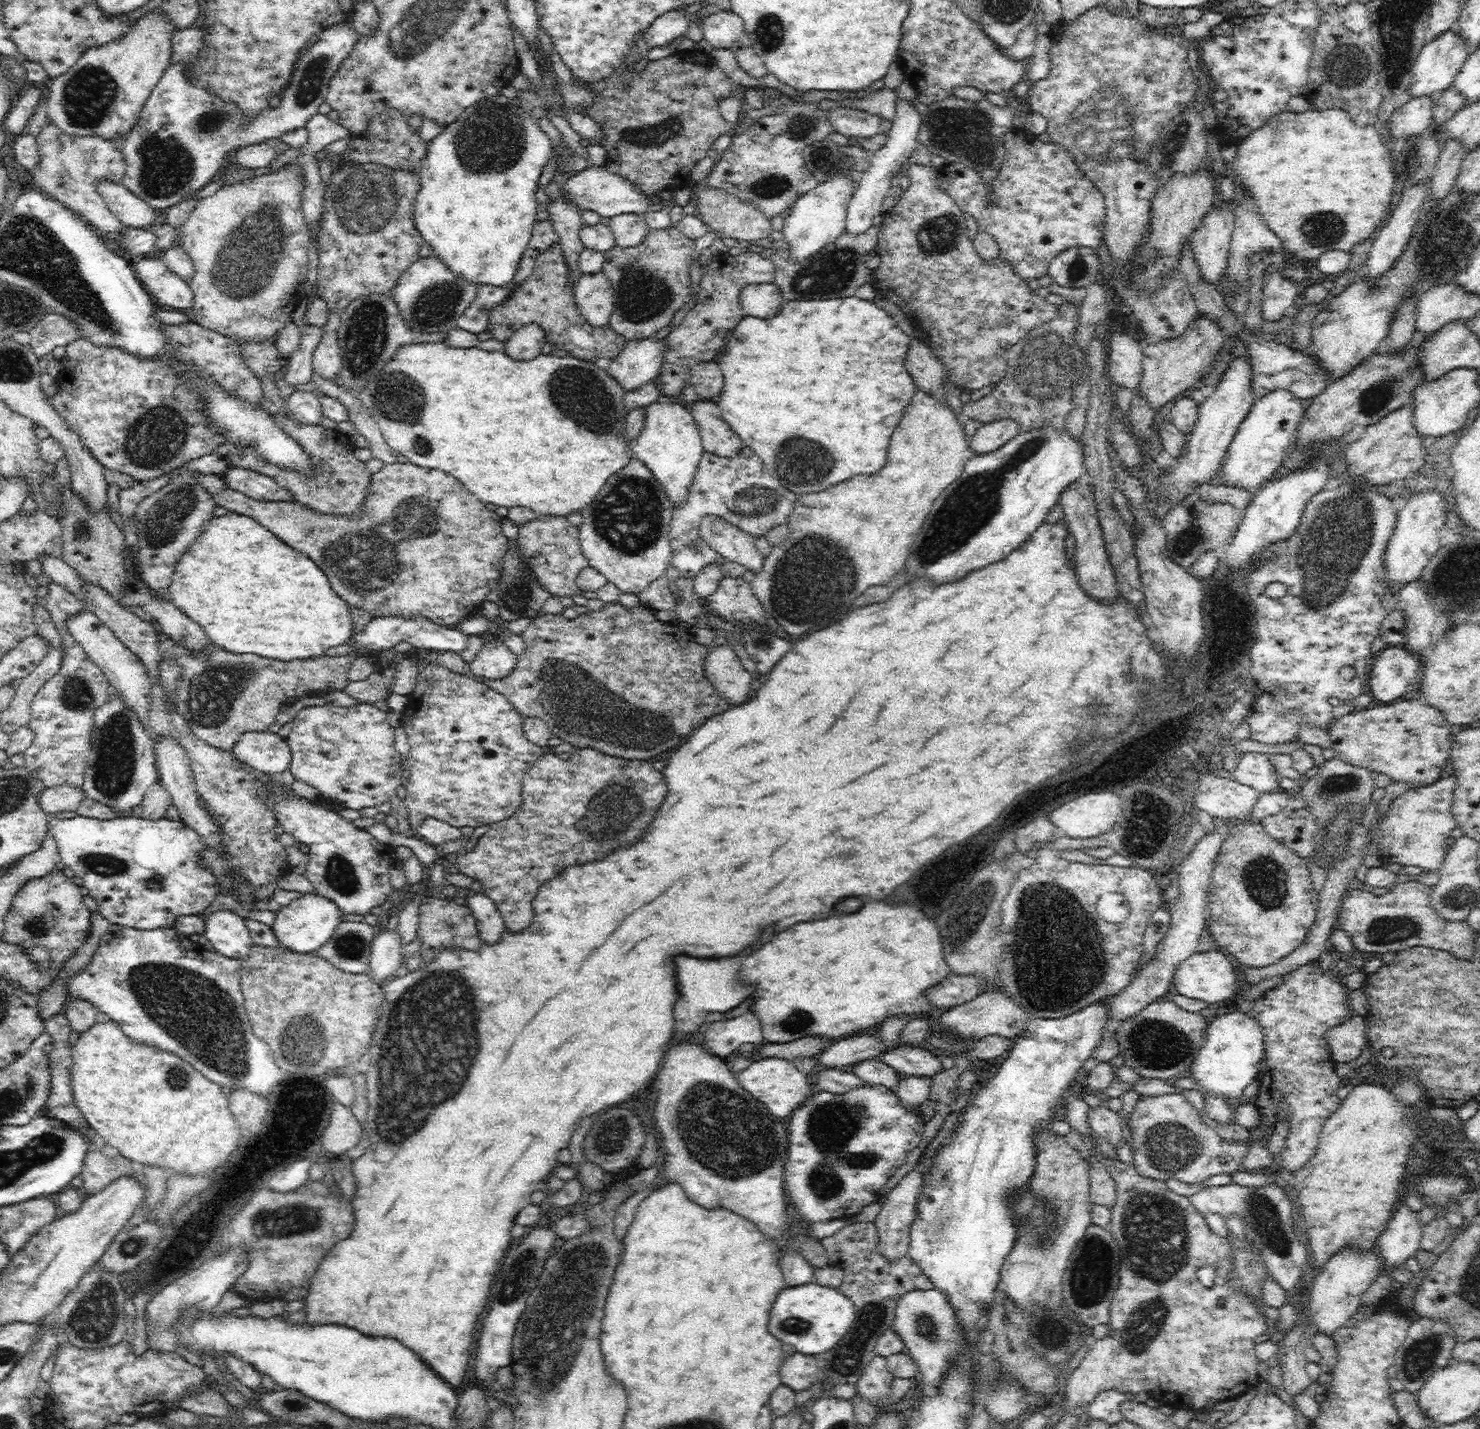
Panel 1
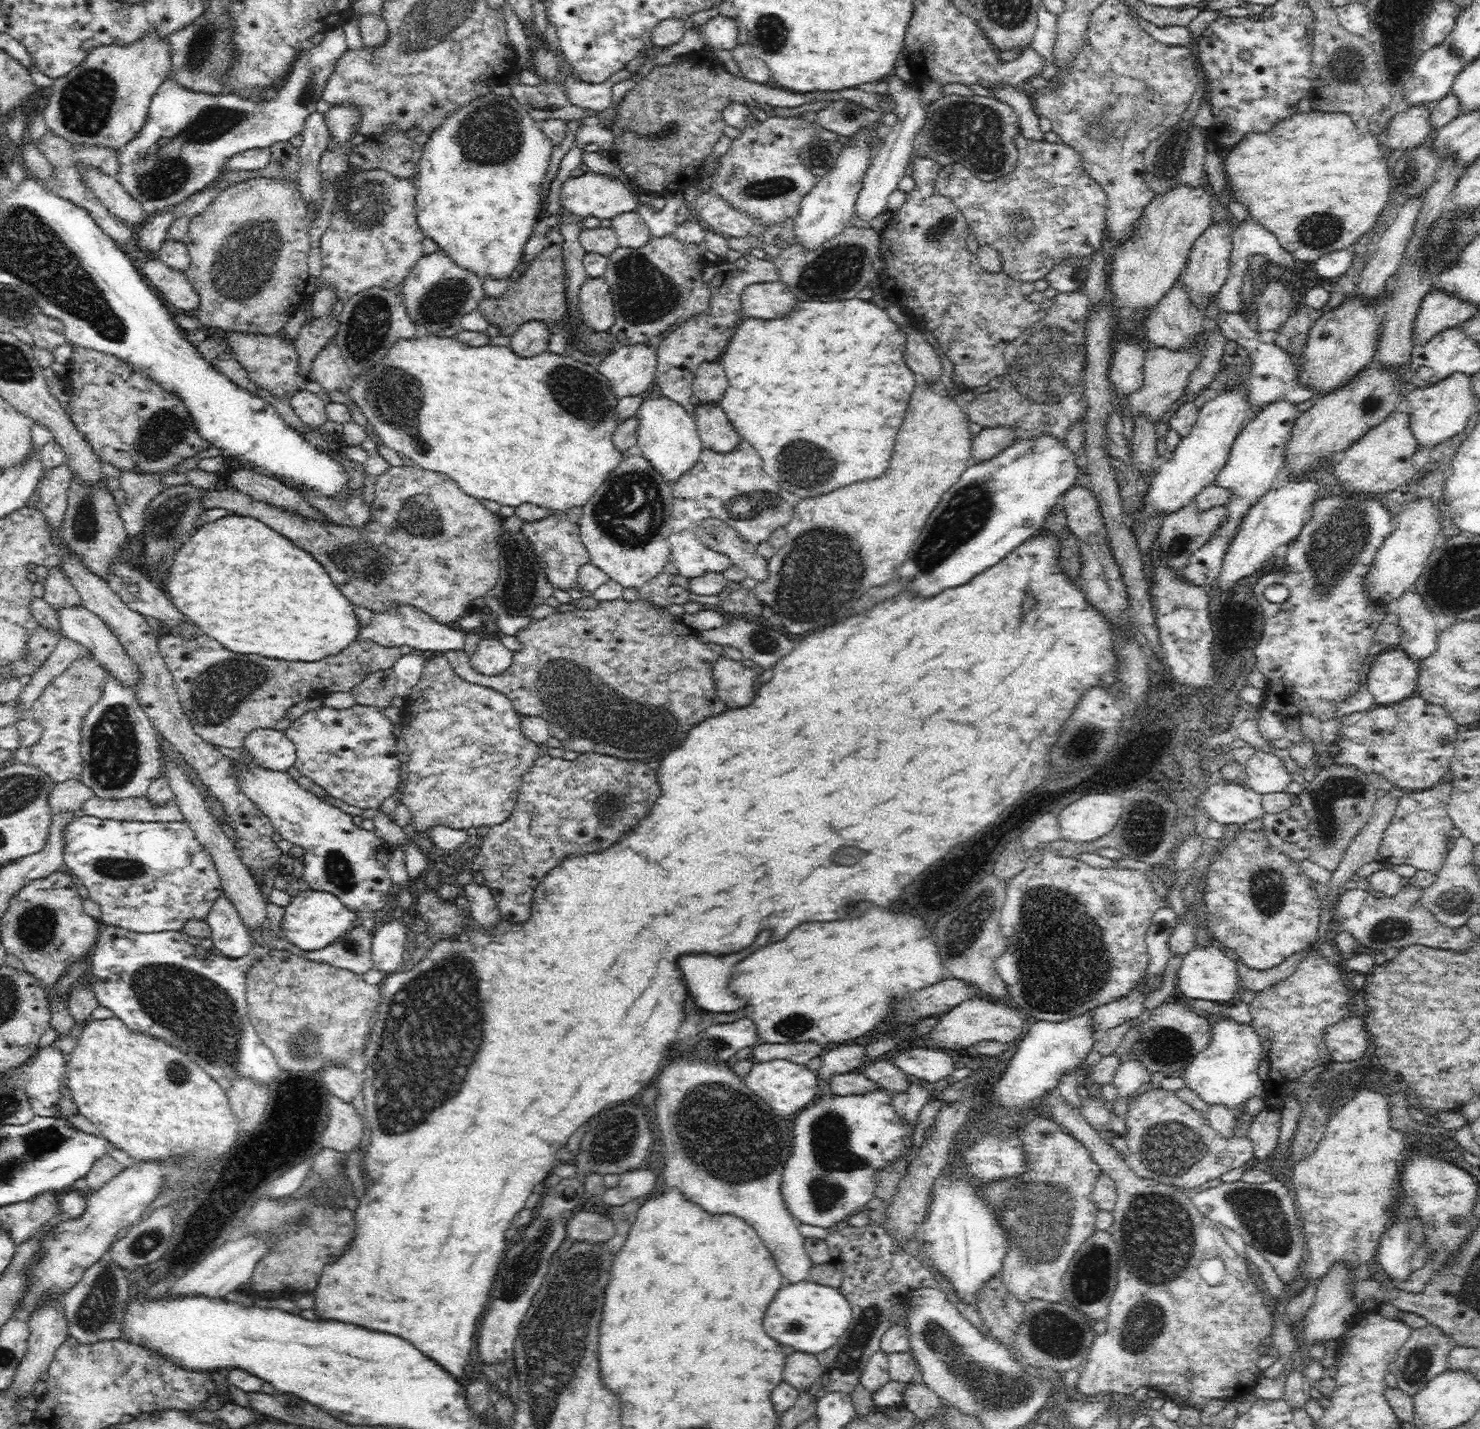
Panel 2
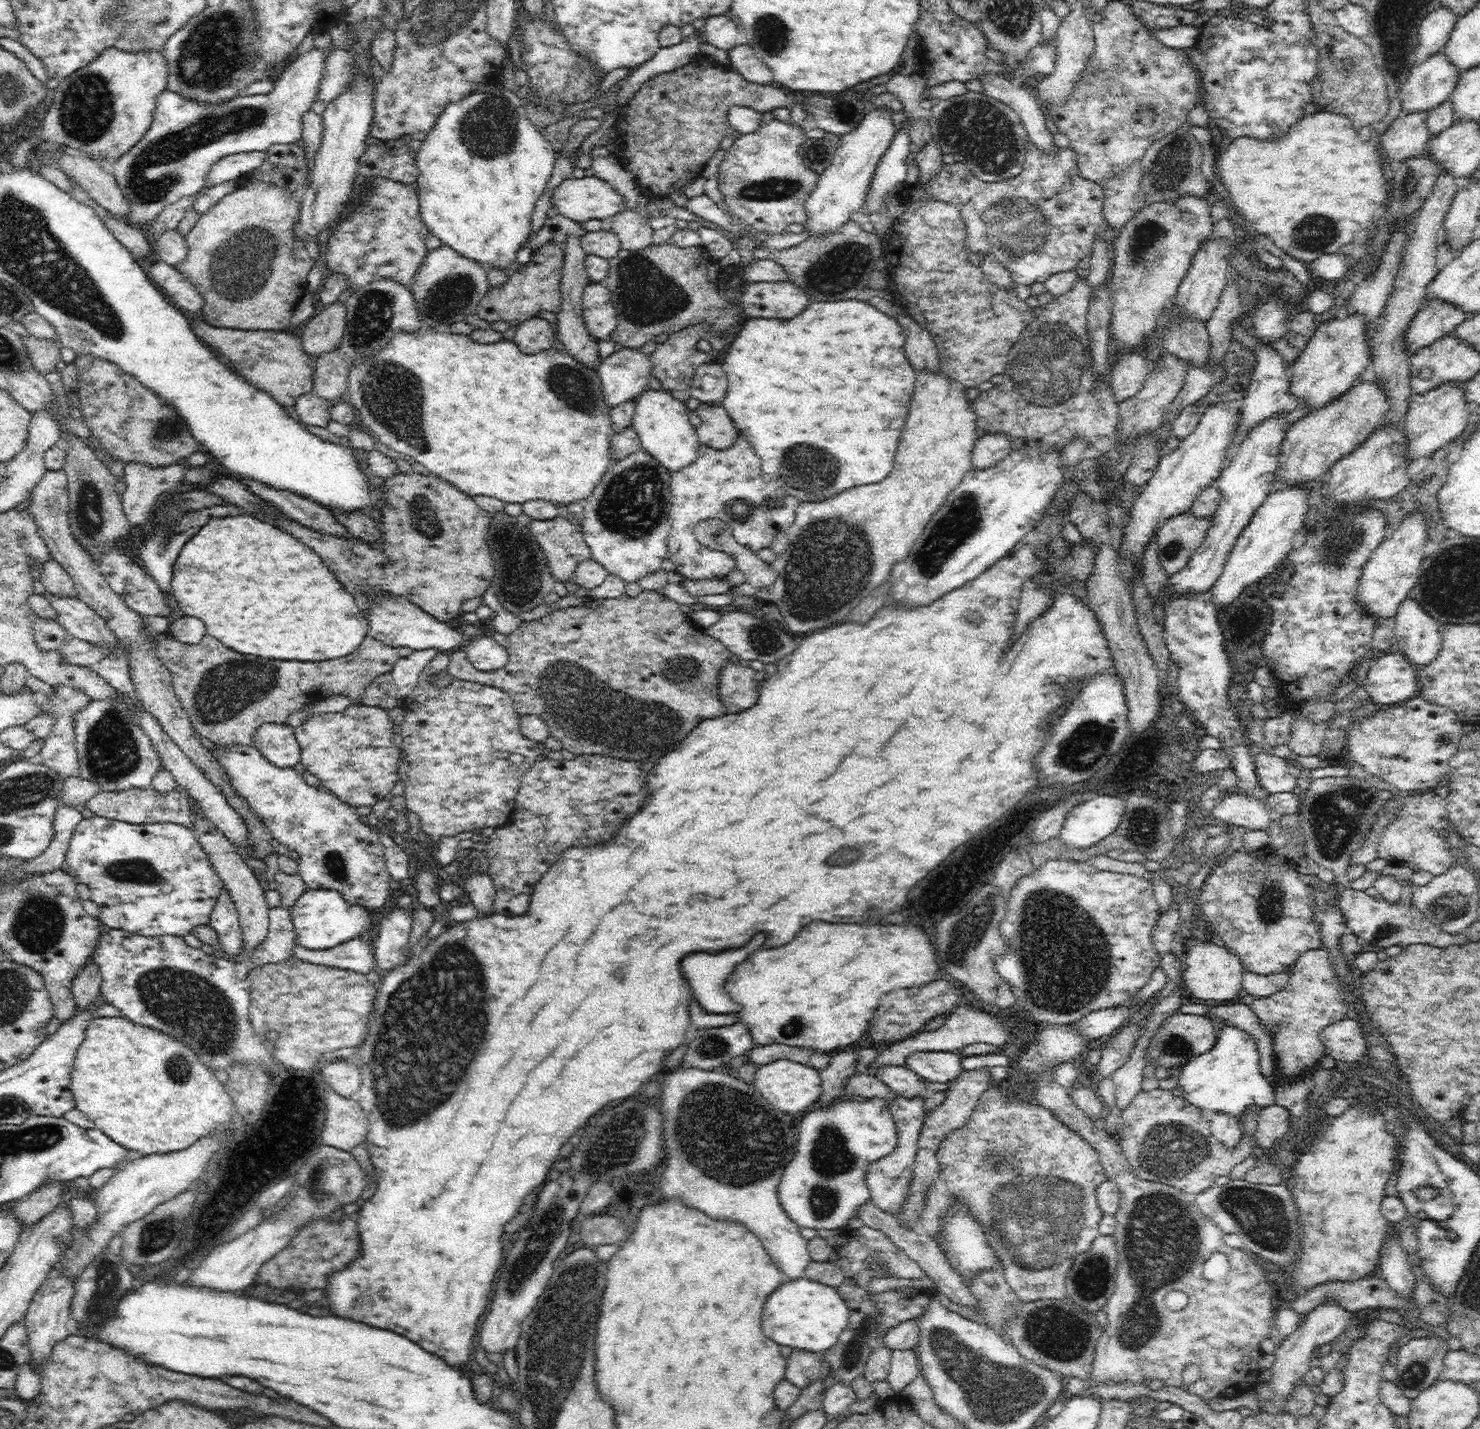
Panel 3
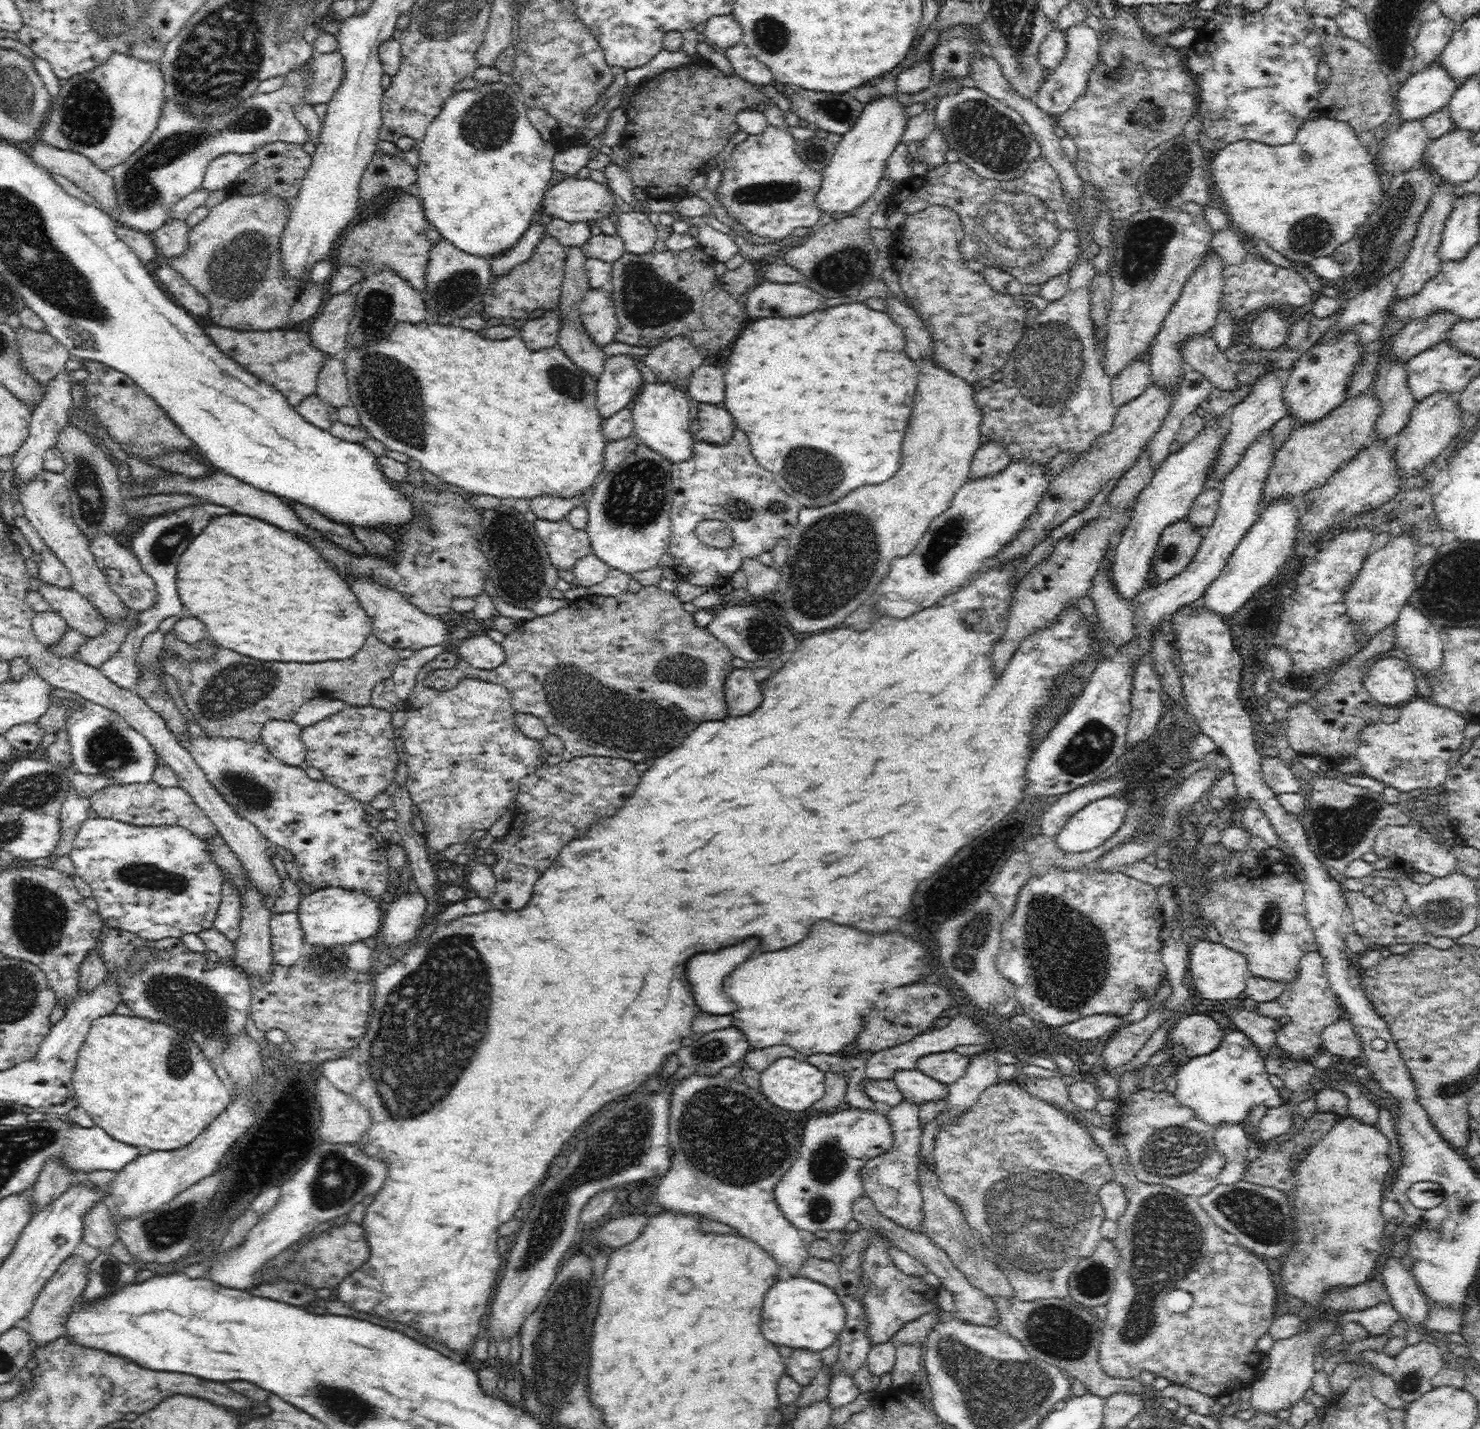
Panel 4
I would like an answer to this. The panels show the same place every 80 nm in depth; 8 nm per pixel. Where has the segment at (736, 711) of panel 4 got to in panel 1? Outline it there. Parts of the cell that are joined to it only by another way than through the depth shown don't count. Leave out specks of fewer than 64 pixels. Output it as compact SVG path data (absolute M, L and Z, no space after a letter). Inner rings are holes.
M716 642L713 645L705 661L704 675L729 704L746 703L753 682L750 673L744 669L731 645L719 646Z

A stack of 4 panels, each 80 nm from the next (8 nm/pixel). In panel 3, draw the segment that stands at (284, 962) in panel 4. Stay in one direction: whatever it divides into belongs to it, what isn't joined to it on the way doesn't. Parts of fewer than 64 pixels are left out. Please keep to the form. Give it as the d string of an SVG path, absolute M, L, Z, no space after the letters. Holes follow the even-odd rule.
M286 907L269 909L268 934L262 944L258 944L247 956L236 959L225 955L206 954L200 948L190 947L184 941L184 936L142 936L122 929L113 929L102 925L102 937L98 941L91 960L98 963L102 973L100 995L104 996L108 1004L116 1006L123 1012L123 1016L130 1021L156 1030L162 1030L182 1042L186 1042L196 1054L198 1060L204 1062L212 1071L227 1070L231 1065L250 1065L260 1067L268 1072L274 1061L272 1053L260 1043L249 1019L250 983L248 973L252 967L270 962L282 962L294 955L296 946L296 929L292 923L292 915Z

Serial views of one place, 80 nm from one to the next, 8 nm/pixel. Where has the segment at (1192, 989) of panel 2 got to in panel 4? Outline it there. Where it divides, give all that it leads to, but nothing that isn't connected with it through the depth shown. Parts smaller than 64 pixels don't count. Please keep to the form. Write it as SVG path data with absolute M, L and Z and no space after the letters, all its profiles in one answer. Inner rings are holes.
M1197 941L1189 950L1187 980L1194 993L1209 1000L1230 1000L1243 997L1246 988L1247 970L1246 955L1224 946L1221 942Z

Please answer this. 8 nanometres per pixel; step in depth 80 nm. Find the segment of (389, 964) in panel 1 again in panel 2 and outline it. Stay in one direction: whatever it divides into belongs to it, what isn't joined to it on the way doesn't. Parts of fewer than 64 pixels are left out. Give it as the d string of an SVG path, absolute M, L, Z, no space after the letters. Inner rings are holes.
M393 919L386 922L378 930L374 930L371 946L373 968L386 975L403 966L404 950L406 949L406 927L402 919Z

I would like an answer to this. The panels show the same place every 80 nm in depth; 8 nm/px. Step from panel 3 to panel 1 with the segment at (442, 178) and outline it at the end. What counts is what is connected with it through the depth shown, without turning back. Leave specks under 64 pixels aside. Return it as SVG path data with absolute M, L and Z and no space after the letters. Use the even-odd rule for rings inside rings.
M502 94L498 96L488 97L474 103L463 110L454 122L451 122L434 140L428 142L428 154L422 160L422 168L419 174L420 190L416 197L414 206L414 224L422 240L425 240L433 248L434 255L442 259L450 270L458 274L461 278L468 280L475 286L506 286L509 284L518 270L522 255L529 245L532 229L537 223L536 221L536 191L539 186L539 179L542 175L543 168L548 165L552 156L553 147L548 135L538 126L537 120L533 118L527 110L521 107L518 98L508 98Z

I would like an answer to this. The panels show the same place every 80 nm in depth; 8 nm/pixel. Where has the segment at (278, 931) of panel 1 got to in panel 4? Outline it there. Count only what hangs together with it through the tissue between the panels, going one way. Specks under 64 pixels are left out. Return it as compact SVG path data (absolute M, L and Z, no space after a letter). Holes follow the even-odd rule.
M328 887L316 890L299 902L298 921L302 925L304 944L313 947L346 946L352 942L372 942L378 928L382 926L380 903L362 892L351 892L342 887Z

